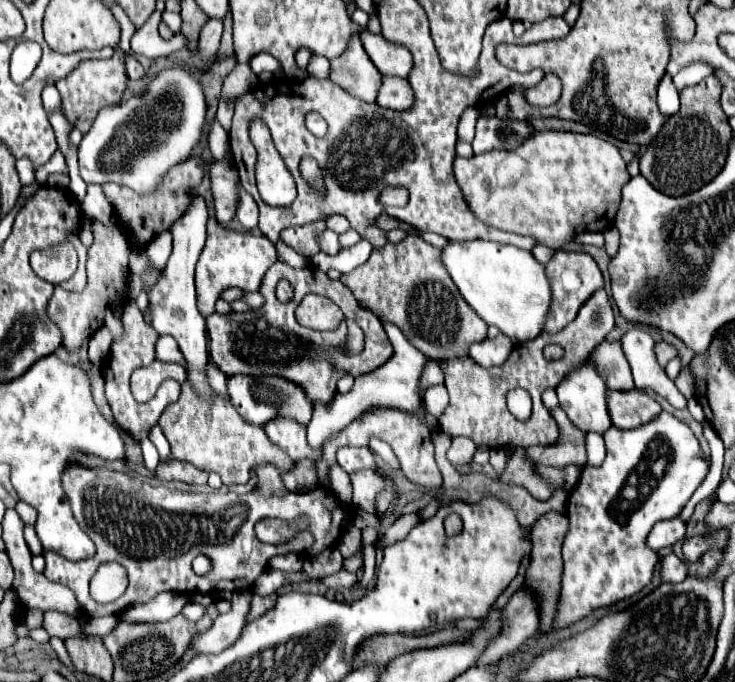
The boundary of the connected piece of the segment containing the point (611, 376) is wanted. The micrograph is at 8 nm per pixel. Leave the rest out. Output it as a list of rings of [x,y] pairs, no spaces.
[[[603,341],[601,345],[597,345],[591,353],[591,363],[595,371],[603,377],[609,389],[631,389],[633,387],[631,369],[629,369],[629,363],[623,355],[619,341],[615,343]]]

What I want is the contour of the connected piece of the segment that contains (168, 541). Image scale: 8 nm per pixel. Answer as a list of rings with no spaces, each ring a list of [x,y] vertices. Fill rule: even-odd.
[[[67,467],[63,471],[63,489],[65,495],[69,497],[73,515],[77,517],[79,525],[89,533],[89,537],[97,545],[97,553],[91,559],[85,561],[67,561],[59,553],[47,551],[45,555],[45,577],[61,583],[69,589],[73,589],[81,609],[89,617],[105,617],[105,615],[115,615],[125,611],[133,603],[145,603],[149,601],[155,593],[159,591],[173,591],[173,593],[213,593],[213,591],[239,591],[239,589],[253,589],[257,577],[267,569],[273,557],[277,555],[287,555],[287,553],[297,553],[303,557],[313,557],[319,555],[321,551],[327,549],[327,535],[329,535],[329,547],[339,543],[345,521],[349,521],[349,513],[345,513],[343,505],[339,499],[327,491],[325,487],[317,487],[307,493],[287,493],[285,499],[263,499],[259,493],[247,493],[247,495],[237,495],[237,493],[223,493],[223,491],[211,491],[211,493],[195,493],[195,491],[179,491],[179,489],[167,489],[167,487],[153,487],[153,493],[139,491],[135,485],[137,481],[127,477],[125,473],[109,471],[109,469],[79,469],[79,467]],[[307,513],[309,515],[309,531],[297,535],[289,543],[283,545],[269,545],[261,543],[255,535],[255,525],[265,519],[265,517],[279,517],[279,519],[295,519],[299,515]],[[203,553],[205,557],[211,559],[213,569],[207,575],[195,575],[191,571],[191,561]],[[107,561],[117,561],[121,563],[127,573],[129,573],[129,587],[127,591],[115,599],[109,605],[93,605],[93,599],[89,595],[89,581],[95,575],[99,563]]]

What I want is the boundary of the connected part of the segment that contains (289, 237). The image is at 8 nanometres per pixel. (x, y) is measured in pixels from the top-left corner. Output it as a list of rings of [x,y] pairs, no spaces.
[[[315,221],[315,223],[309,223],[309,225],[303,225],[303,227],[287,227],[283,229],[281,233],[281,239],[291,245],[293,249],[297,249],[301,255],[305,257],[313,257],[319,253],[319,233],[323,233],[327,227],[325,227],[325,221]]]

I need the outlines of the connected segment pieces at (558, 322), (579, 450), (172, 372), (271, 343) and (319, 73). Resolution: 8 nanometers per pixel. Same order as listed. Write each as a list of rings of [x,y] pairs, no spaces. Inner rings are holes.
[[[555,251],[551,261],[545,265],[545,273],[549,279],[549,287],[551,287],[551,307],[549,307],[549,315],[543,325],[543,331],[557,333],[577,317],[581,303],[585,303],[593,295],[593,291],[603,287],[603,275],[595,259],[589,253],[577,253],[577,251]],[[571,305],[575,309],[569,309]]]
[[[555,407],[549,411],[561,427],[561,439],[555,445],[547,447],[525,447],[525,459],[529,465],[545,467],[565,467],[569,463],[585,465],[585,433],[575,429],[567,419],[565,411]]]
[[[157,359],[149,367],[139,367],[131,375],[131,391],[139,403],[147,403],[165,379],[185,383],[187,373],[179,363],[164,363]]]
[[[277,261],[275,265],[271,265],[271,269],[267,269],[267,273],[263,277],[263,285],[259,287],[259,293],[265,297],[265,303],[257,311],[253,311],[253,317],[257,317],[261,323],[237,323],[237,313],[233,313],[233,311],[227,315],[213,313],[207,317],[207,327],[209,327],[209,337],[211,337],[211,357],[215,359],[219,369],[229,377],[237,375],[237,373],[287,377],[287,379],[303,385],[307,391],[307,397],[313,403],[329,403],[337,391],[335,389],[337,371],[339,371],[339,377],[343,373],[351,373],[353,377],[357,377],[361,373],[369,373],[369,371],[377,369],[393,355],[393,347],[387,339],[387,333],[385,333],[381,321],[369,309],[359,307],[353,293],[341,281],[329,279],[323,271],[319,271],[311,265],[303,267],[303,269],[293,269],[287,263]],[[281,279],[289,281],[293,287],[293,299],[289,303],[279,303],[279,299],[275,297],[275,287]],[[307,293],[317,293],[317,295],[329,297],[331,301],[335,301],[341,307],[345,319],[341,321],[341,325],[335,331],[313,331],[313,329],[305,329],[297,323],[295,309]],[[347,319],[353,319],[365,333],[365,349],[353,357],[347,357],[341,353],[341,345],[347,335],[347,325],[345,325]],[[273,329],[279,329],[283,335],[271,335]],[[291,337],[299,339],[299,345],[295,345],[295,341],[291,345],[291,341],[289,341]]]
[[[313,55],[307,65],[307,73],[313,77],[327,77],[329,75],[329,61],[319,55]]]

